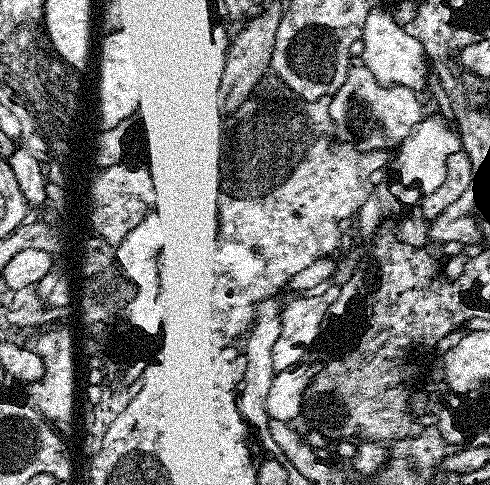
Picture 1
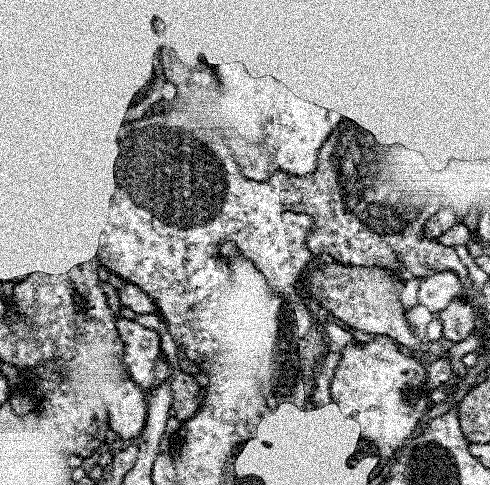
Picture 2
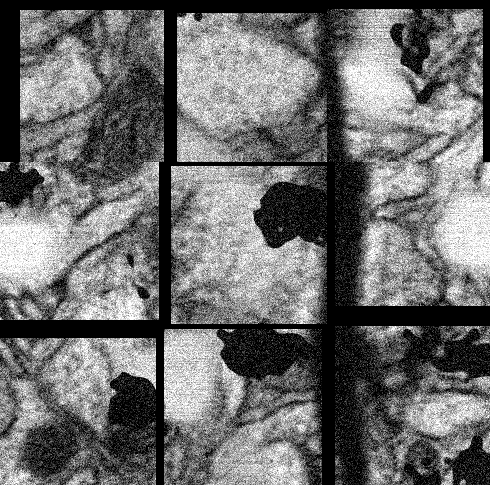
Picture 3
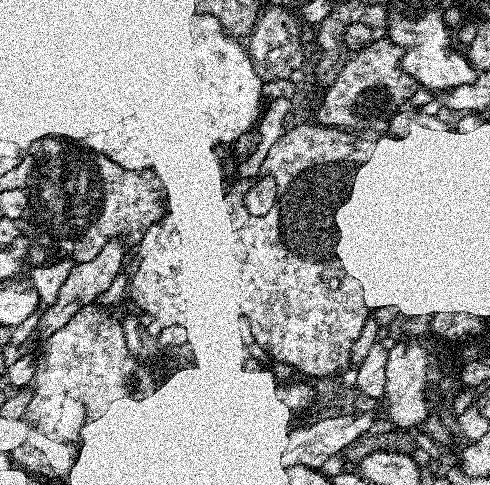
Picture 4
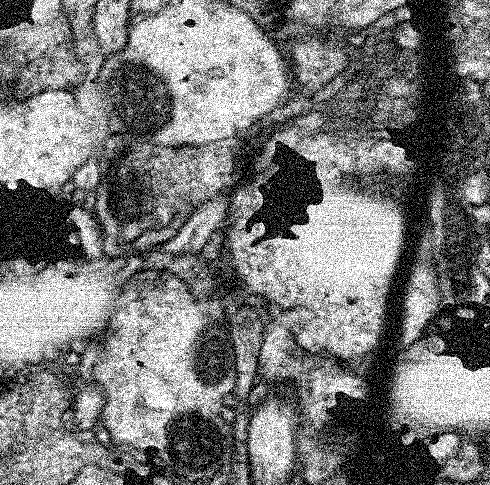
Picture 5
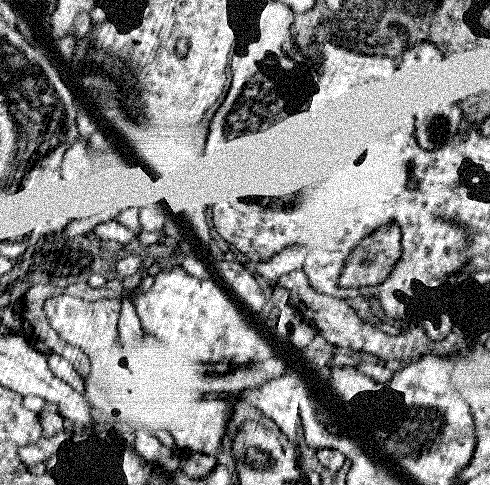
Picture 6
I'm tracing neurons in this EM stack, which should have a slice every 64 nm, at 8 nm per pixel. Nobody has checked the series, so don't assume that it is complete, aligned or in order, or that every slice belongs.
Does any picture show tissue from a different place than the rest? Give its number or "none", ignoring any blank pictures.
6

